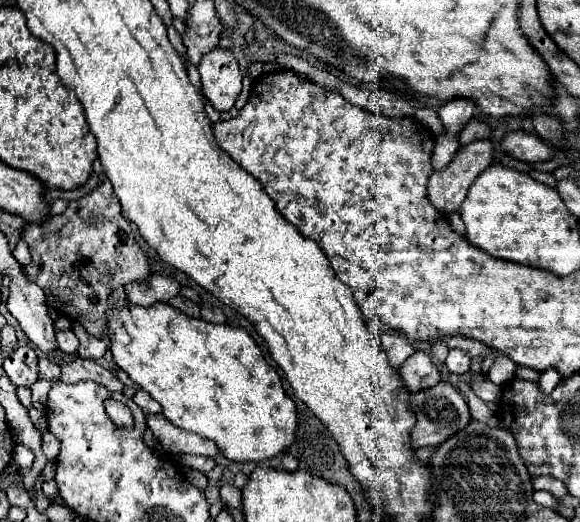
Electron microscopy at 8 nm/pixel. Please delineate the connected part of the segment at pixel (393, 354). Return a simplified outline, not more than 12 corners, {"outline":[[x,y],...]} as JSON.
{"outline":[[388,335],[384,349],[392,367],[400,367],[416,347],[400,335]]}

